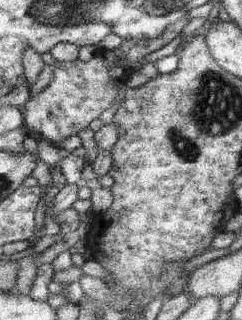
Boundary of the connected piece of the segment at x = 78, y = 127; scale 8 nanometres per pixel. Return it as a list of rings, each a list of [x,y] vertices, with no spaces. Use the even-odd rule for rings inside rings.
[[[189,16],[179,19],[177,23],[167,27],[159,38],[124,39],[119,47],[112,50],[105,49],[101,54],[95,53],[94,57],[88,61],[81,61],[80,59],[69,62],[55,61],[53,64],[53,79],[43,91],[31,97],[31,99],[29,98],[22,106],[23,129],[26,134],[47,140],[53,146],[61,148],[65,138],[78,135],[93,120],[97,120],[101,116],[101,112],[105,112],[113,104],[115,98],[109,98],[110,94],[105,90],[111,88],[111,78],[113,80],[115,78],[125,80],[125,76],[127,76],[127,72],[115,72],[115,58],[117,58],[117,64],[131,66],[142,56],[159,50],[159,48],[177,38],[181,30],[190,21]]]

